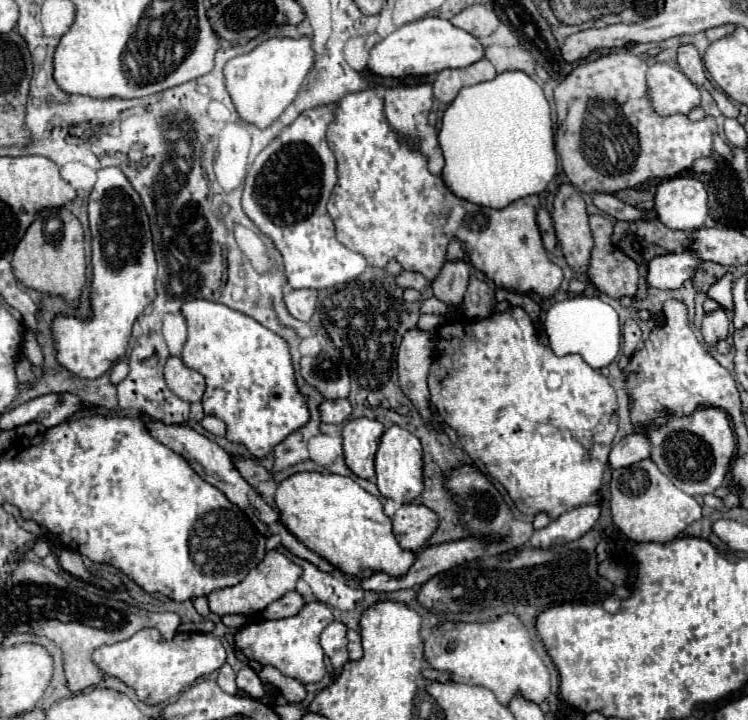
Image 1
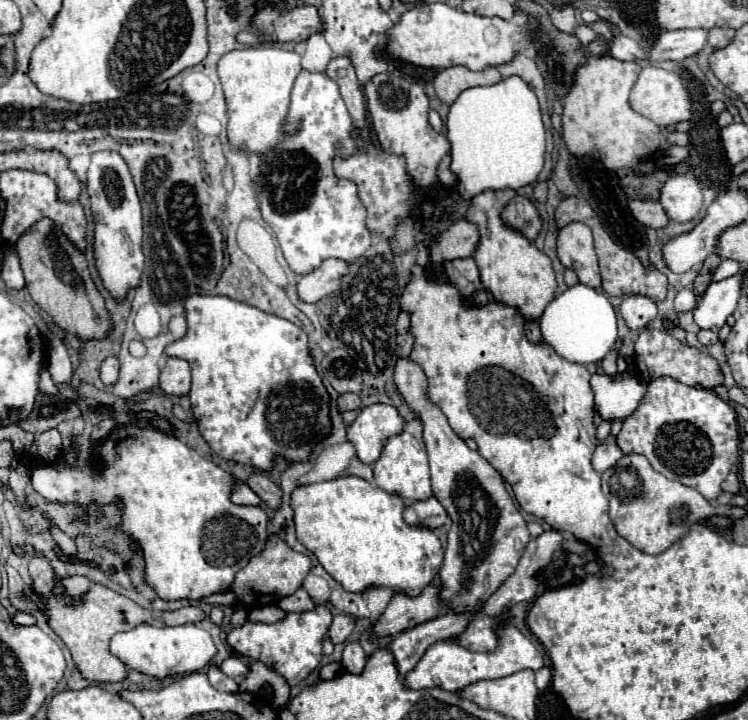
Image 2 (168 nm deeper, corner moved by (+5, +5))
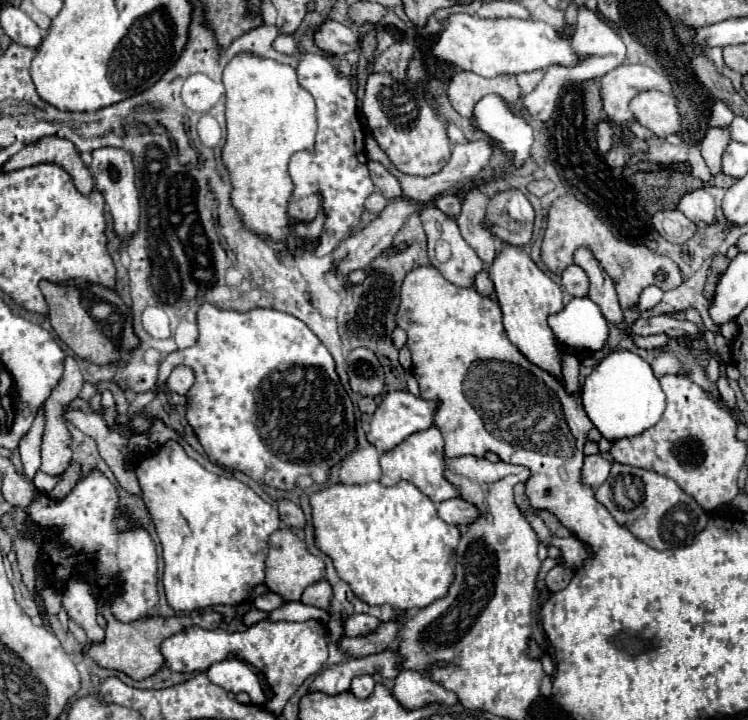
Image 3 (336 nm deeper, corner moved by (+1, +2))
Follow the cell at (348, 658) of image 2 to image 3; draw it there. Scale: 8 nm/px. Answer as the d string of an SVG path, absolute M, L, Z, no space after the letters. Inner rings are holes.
M360 674L360 676L354 676L352 678L352 686L350 690L358 696L358 698L368 698L374 690L374 678L370 674Z

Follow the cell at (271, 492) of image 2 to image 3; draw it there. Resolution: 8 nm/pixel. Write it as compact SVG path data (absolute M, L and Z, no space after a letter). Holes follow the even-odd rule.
M278 500L276 506L278 506L278 512L280 512L280 518L288 526L292 526L292 528L302 528L304 526L304 514L298 508L298 504L294 504L290 500Z

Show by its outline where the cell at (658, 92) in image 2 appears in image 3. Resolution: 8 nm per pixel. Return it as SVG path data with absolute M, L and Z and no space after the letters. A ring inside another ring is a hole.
M646 90L632 98L630 110L634 112L636 120L650 128L658 138L666 138L668 134L680 130L680 112L672 92Z

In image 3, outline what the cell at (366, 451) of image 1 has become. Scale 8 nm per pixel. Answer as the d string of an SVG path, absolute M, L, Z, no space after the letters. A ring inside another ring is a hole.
M388 392L384 396L382 404L372 414L370 430L366 434L366 440L378 450L378 454L390 452L398 444L402 444L410 434L430 428L434 410L436 410L436 402L428 402L428 400L422 400L422 398L416 398L410 392Z

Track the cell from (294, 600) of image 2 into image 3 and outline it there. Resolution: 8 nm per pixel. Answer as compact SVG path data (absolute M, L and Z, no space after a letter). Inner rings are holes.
M320 580L320 582L316 582L316 584L312 584L312 586L308 586L304 590L300 602L306 604L306 606L314 606L314 608L326 610L330 600L332 600L332 588L330 588L330 584L326 580Z

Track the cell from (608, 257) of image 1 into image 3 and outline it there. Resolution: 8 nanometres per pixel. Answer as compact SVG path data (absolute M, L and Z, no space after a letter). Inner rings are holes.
M568 194L568 196L554 200L552 208L548 210L548 226L546 226L544 242L542 242L542 260L546 262L550 272L562 274L562 270L566 270L570 266L574 250L580 246L590 248L594 252L596 260L600 262L600 266L614 280L622 308L636 306L640 292L646 286L654 284L666 292L666 290L674 290L676 286L682 284L682 272L676 266L676 262L672 262L668 256L660 256L656 252L648 250L646 246L632 246L624 240L614 238L614 234L608 230L608 226L598 220L598 216L594 214L594 210L588 204L584 204L576 196Z

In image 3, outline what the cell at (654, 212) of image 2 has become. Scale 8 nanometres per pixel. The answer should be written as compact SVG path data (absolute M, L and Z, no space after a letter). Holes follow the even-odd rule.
M660 210L652 216L652 224L660 236L664 236L668 242L674 244L686 242L696 232L696 226L688 222L688 218L680 214L680 210Z

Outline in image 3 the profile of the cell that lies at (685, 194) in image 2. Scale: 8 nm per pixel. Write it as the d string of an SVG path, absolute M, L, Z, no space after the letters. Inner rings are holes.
M704 188L686 192L684 196L680 196L676 208L678 208L688 220L692 220L698 228L708 226L708 224L714 220L714 212L716 212L714 198L712 198Z

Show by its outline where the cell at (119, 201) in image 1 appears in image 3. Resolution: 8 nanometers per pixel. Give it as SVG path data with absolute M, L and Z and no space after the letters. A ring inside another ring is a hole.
M100 148L92 152L92 164L90 172L96 180L96 190L104 196L106 206L114 220L114 234L120 240L130 240L138 226L140 226L140 204L138 204L138 192L134 186L134 164L132 154L122 148Z

